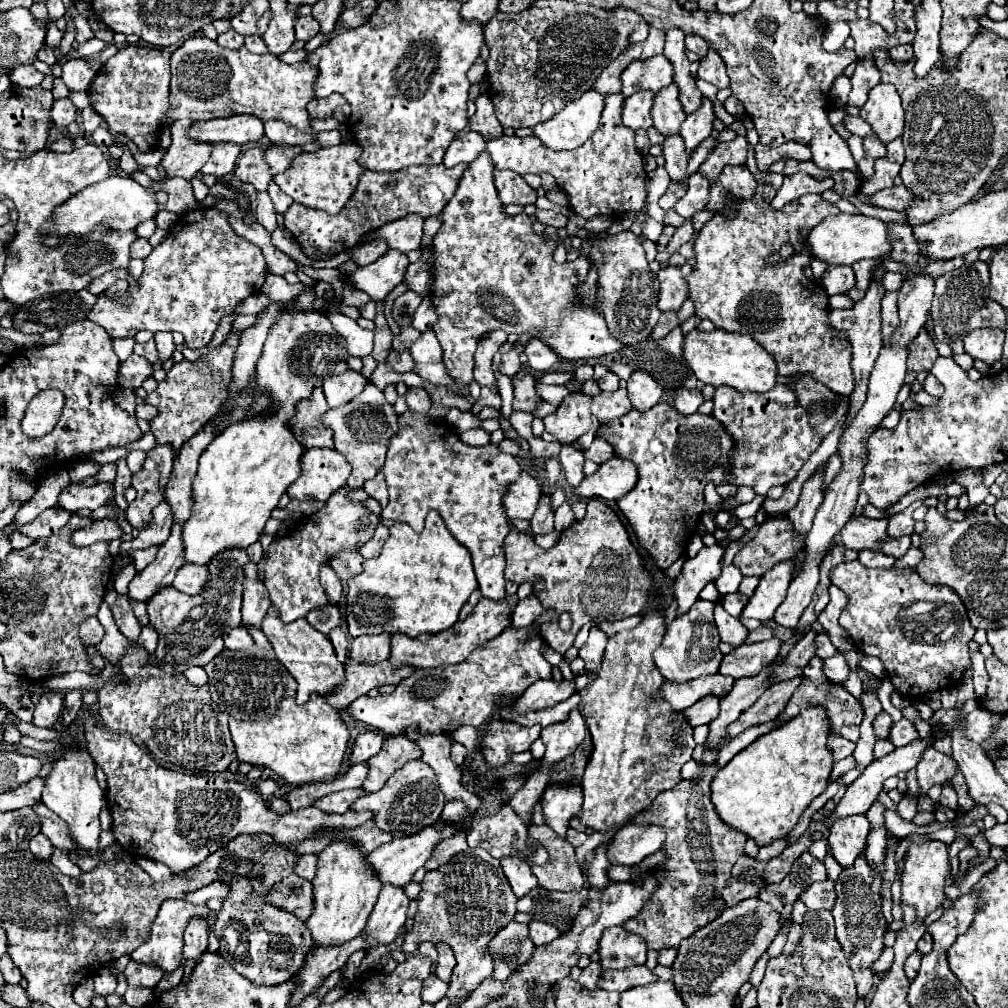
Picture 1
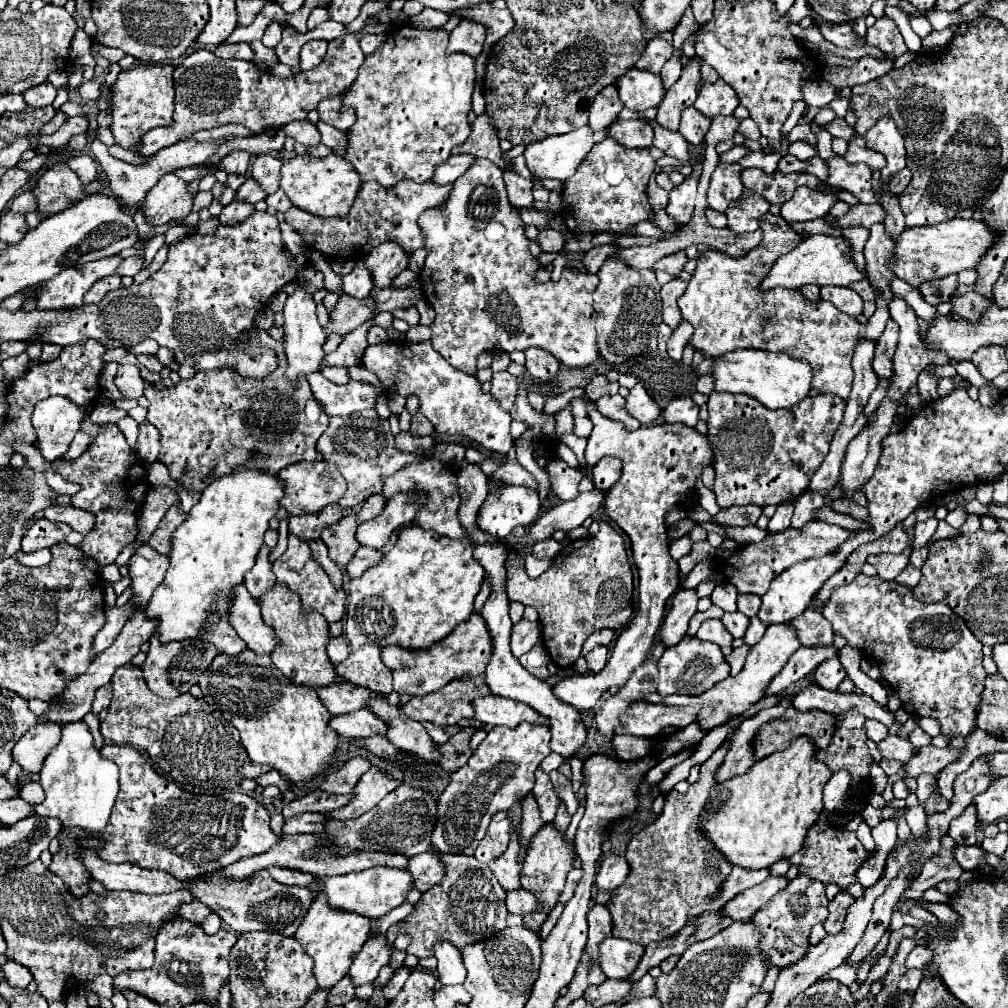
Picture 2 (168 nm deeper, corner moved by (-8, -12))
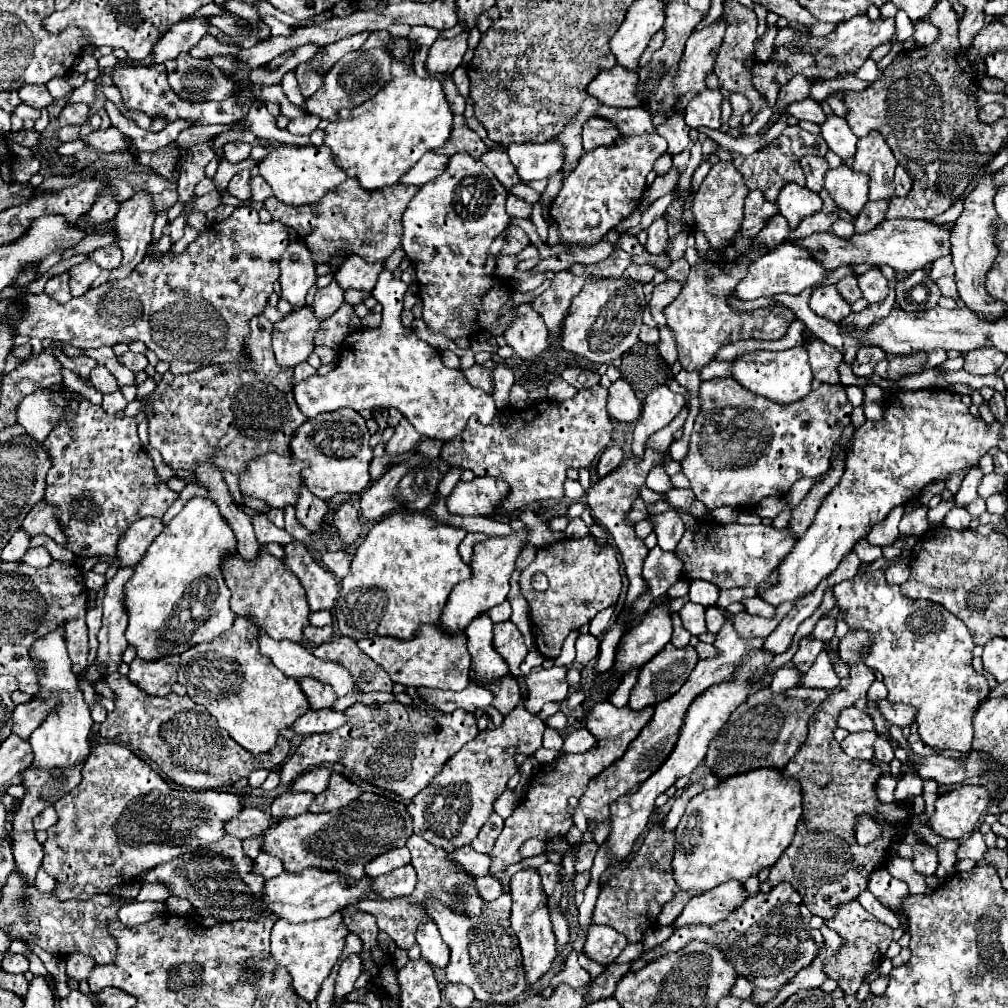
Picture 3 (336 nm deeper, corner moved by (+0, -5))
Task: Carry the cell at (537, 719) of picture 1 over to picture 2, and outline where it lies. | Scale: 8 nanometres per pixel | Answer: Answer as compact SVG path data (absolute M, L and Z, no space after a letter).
M501 696L477 698L477 702L473 702L473 708L475 708L473 720L483 722L483 724L491 724L491 726L515 728L521 722L549 724L549 720L543 718L541 714L537 714L531 706L517 702L517 700L501 698Z

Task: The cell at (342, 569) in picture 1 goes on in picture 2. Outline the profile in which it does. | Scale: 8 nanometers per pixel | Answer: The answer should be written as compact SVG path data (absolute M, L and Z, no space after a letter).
M347 514L337 524L321 530L321 540L329 548L329 558L341 568L347 566L347 562L353 558L353 554L359 548L355 540L355 530L357 530L355 514Z

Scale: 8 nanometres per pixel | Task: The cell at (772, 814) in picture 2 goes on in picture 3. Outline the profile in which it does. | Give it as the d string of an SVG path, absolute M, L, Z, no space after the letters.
M761 767L761 769L753 769L753 771L747 771L747 773L739 773L739 775L731 775L729 779L721 779L721 783L715 787L715 789L707 789L699 795L695 795L689 803L687 803L687 811L685 815L681 817L679 825L677 825L677 839L675 839L675 857L673 857L673 875L675 875L675 881L677 885L683 889L683 891L709 891L713 887L717 887L719 883L725 883L729 879L737 879L741 883L745 883L753 873L759 873L763 867L767 865L775 865L775 861L781 857L781 853L791 845L791 839L795 835L795 829L797 829L797 821L801 817L801 811L803 811L803 791L801 791L801 783L793 777L783 777L783 771L781 769L775 769L775 767Z

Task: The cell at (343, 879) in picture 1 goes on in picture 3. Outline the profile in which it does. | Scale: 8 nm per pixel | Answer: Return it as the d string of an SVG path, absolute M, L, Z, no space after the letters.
M339 911L331 917L305 923L289 923L285 919L277 919L271 931L271 955L277 959L277 963L283 963L283 967L289 969L295 991L303 999L313 1001L321 989L321 983L329 977L331 969L339 961L347 935L349 929L343 923L343 915Z

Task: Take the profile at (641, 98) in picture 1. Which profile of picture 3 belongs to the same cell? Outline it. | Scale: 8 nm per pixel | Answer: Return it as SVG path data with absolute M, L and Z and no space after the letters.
M593 117L583 127L583 149L591 151L601 145L607 145L607 147L617 145L619 137L621 137L621 133L615 123L609 123L603 117Z

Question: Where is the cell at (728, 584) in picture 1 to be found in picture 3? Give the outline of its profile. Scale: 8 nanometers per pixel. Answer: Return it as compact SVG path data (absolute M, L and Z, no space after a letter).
M695 579L691 581L691 589L689 589L689 599L693 603L699 603L703 607L711 607L717 603L719 599L719 589L709 583L709 581L701 581L701 579Z

